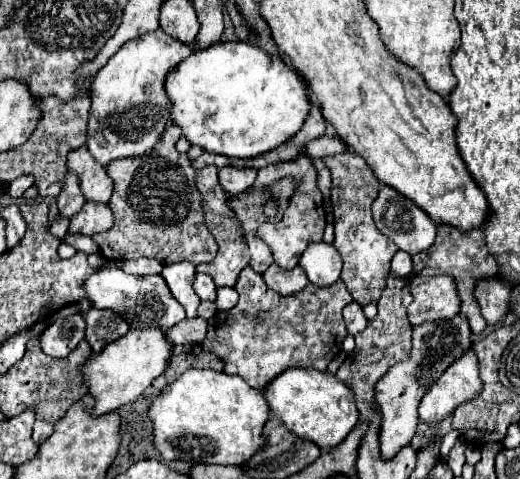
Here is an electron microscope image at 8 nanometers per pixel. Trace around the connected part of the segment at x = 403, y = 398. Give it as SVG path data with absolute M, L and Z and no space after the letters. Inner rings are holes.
M459 313L451 321L433 321L413 327L413 347L405 361L393 365L375 385L375 405L381 411L379 445L383 459L395 457L401 447L409 445L417 431L417 407L427 389L441 377L441 373L471 347L471 329L467 319Z

